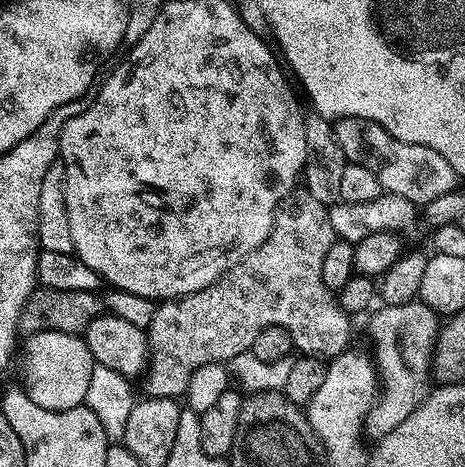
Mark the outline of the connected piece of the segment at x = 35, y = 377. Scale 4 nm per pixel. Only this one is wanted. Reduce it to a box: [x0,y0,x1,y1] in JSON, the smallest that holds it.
[21,332,96,411]

